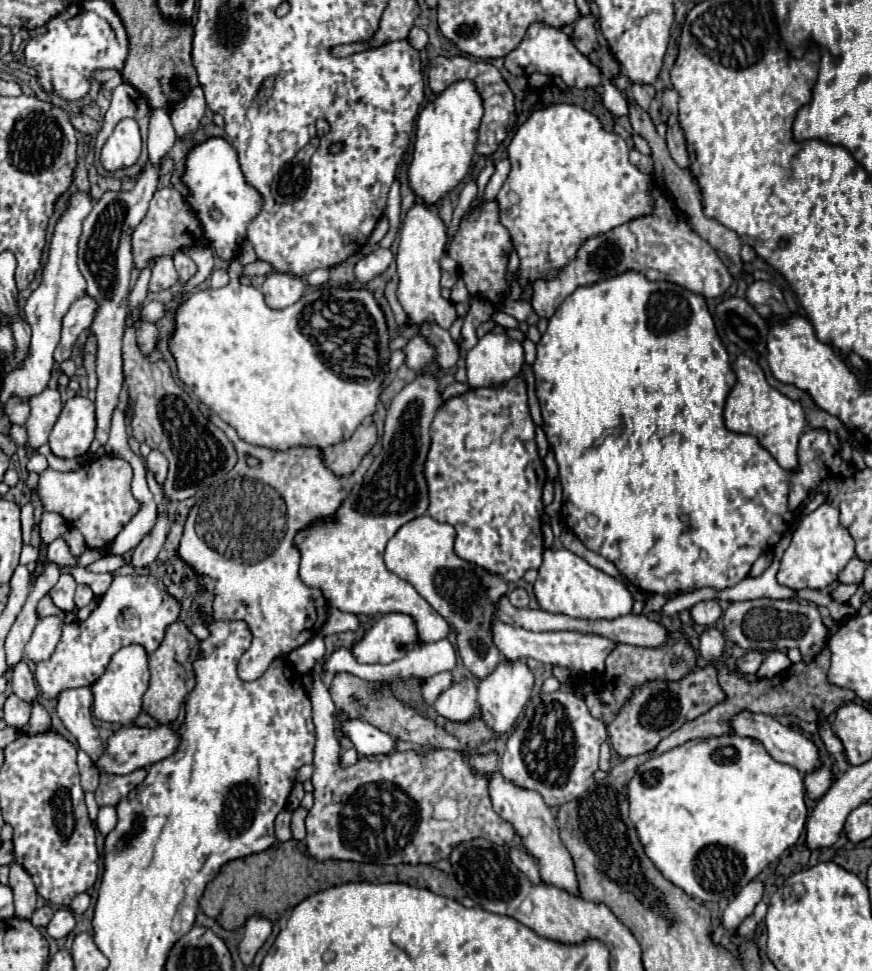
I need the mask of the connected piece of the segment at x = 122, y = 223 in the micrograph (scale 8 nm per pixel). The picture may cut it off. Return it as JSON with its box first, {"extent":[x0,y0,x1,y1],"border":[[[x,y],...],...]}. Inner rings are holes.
{"extent":[79,109,175,451],"border":[[[151,109],[149,121],[149,163],[139,175],[135,187],[131,191],[109,191],[95,205],[93,211],[83,221],[83,233],[79,237],[79,269],[87,281],[87,295],[99,303],[99,311],[91,325],[91,331],[97,335],[97,399],[95,399],[95,415],[97,415],[97,431],[89,451],[97,451],[107,443],[111,417],[119,403],[119,393],[123,387],[123,369],[121,369],[121,339],[123,327],[127,319],[127,295],[129,295],[129,275],[133,271],[131,257],[131,231],[145,217],[145,209],[149,207],[151,197],[157,191],[159,175],[161,175],[161,155],[169,155],[175,145],[175,129],[169,119],[167,109]]]}

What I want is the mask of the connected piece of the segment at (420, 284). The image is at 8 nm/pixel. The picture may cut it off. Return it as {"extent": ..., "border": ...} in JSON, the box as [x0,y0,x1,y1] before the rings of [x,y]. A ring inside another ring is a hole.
{"extent":[397,203,455,329],"border":[[[415,203],[401,227],[401,243],[397,251],[397,273],[399,273],[399,289],[397,297],[403,309],[407,311],[413,325],[423,327],[423,323],[437,323],[443,329],[449,329],[455,321],[455,305],[441,297],[441,267],[439,261],[443,257],[447,243],[447,231],[439,213],[435,209],[425,207],[423,203]]]}

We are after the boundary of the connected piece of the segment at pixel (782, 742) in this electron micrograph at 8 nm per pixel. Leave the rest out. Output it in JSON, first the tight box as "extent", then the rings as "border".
{"extent":[733,711,821,773],"border":[[[741,711],[739,715],[733,717],[733,731],[741,737],[753,737],[757,741],[761,741],[765,745],[765,749],[781,763],[789,763],[793,767],[797,767],[801,773],[813,773],[815,769],[819,769],[821,765],[821,757],[819,757],[819,749],[817,745],[807,739],[803,733],[781,725],[779,721],[775,721],[769,715],[757,715],[757,713],[749,713],[749,711]]]}

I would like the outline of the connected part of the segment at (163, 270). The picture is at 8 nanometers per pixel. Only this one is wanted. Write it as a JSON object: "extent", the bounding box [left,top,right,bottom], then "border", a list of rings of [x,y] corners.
{"extent":[149,257,179,293],"border":[[[159,257],[153,265],[153,275],[151,275],[151,283],[149,283],[149,291],[151,293],[159,293],[163,289],[171,289],[175,283],[179,281],[173,261],[171,257]]]}

